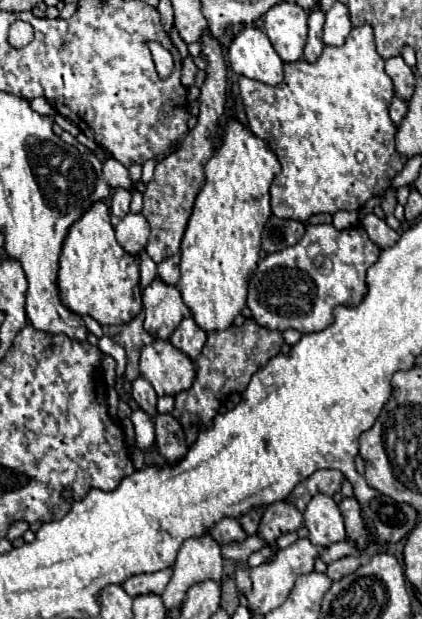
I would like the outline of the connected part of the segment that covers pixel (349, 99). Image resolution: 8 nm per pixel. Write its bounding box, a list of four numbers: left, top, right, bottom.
[239,24,405,222]

